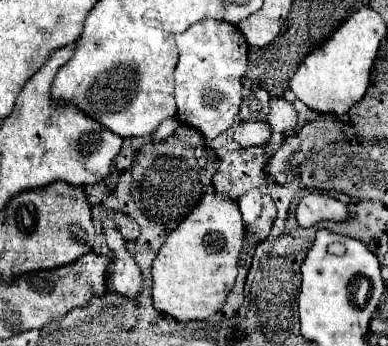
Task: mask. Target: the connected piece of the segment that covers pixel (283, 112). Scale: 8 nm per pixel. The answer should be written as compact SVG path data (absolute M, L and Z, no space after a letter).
M271 98L267 122L271 126L271 132L283 134L285 130L297 126L297 112L285 98Z

